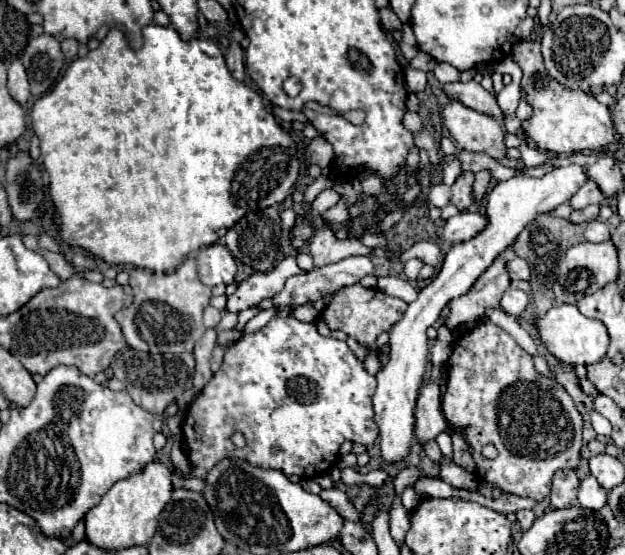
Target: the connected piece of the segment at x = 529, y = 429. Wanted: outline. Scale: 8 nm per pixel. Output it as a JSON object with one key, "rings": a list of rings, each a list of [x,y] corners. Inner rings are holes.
{"rings":[[[480,321],[466,333],[448,359],[448,383],[442,395],[442,411],[446,421],[460,429],[472,447],[472,459],[480,479],[500,489],[502,493],[530,497],[542,501],[550,495],[552,475],[558,469],[578,469],[582,447],[582,415],[578,413],[572,397],[552,377],[544,377],[534,369],[532,355],[528,355],[504,329],[490,321]],[[492,443],[498,449],[496,459],[484,459],[482,447]]]}

